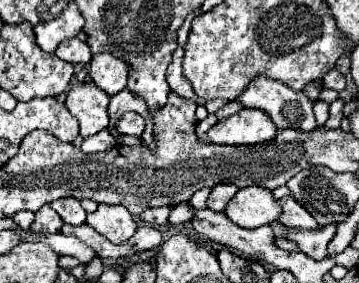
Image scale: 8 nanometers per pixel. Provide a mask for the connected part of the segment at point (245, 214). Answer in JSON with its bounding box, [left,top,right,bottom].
[225,187,281,229]

